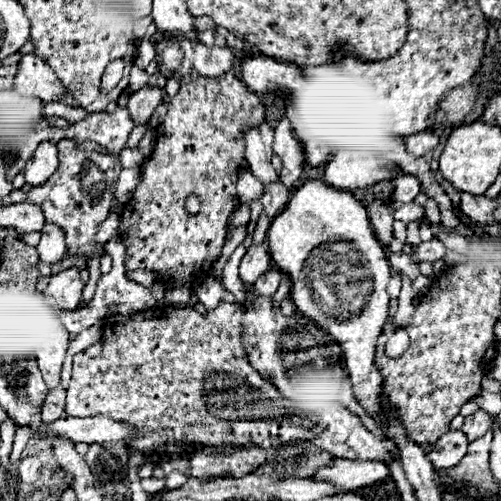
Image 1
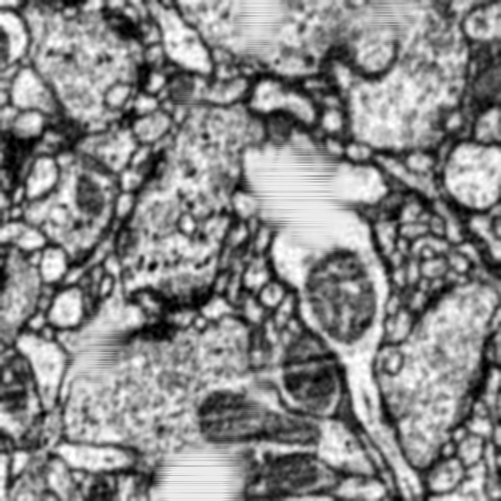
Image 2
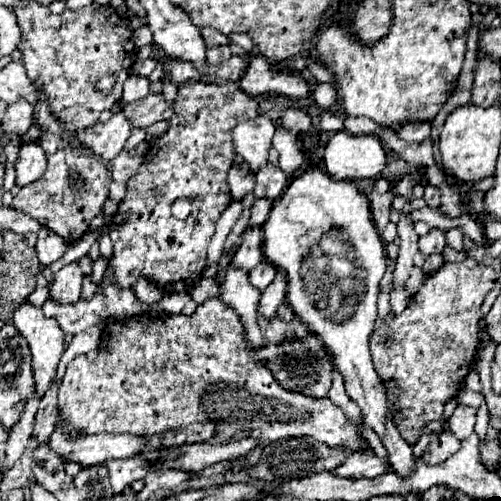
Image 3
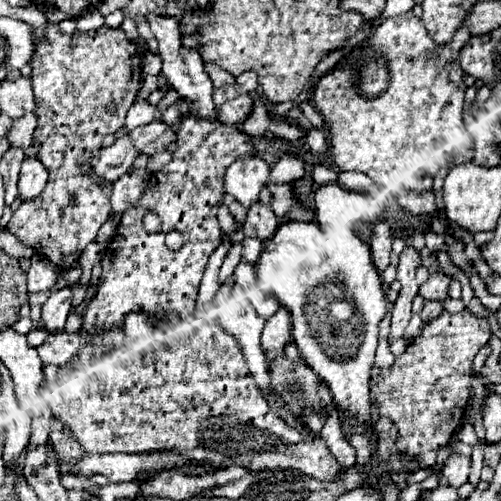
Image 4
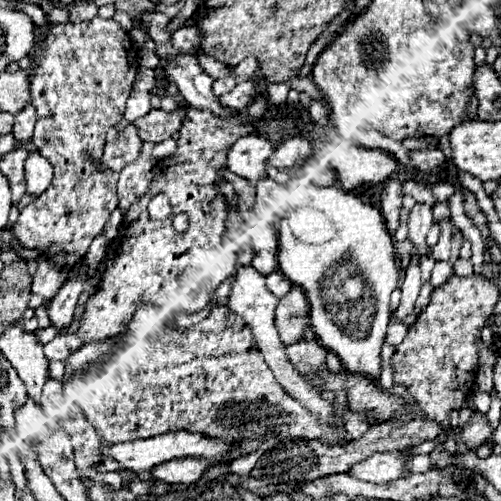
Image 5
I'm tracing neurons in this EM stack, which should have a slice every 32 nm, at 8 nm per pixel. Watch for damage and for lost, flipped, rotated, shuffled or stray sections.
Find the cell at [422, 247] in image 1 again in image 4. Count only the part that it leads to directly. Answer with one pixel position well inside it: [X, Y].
[436, 289]

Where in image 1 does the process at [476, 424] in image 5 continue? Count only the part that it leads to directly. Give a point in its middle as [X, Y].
[475, 427]

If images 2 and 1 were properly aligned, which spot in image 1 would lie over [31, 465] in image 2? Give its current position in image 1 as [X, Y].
[35, 437]

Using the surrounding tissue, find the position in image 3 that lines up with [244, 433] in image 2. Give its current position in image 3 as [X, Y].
[241, 417]

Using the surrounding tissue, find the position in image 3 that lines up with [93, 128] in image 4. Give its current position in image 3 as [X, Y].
[88, 105]

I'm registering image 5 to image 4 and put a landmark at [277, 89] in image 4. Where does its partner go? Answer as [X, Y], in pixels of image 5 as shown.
[277, 73]

